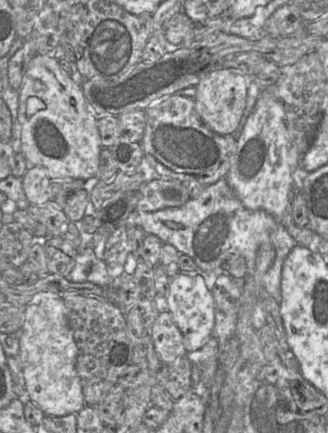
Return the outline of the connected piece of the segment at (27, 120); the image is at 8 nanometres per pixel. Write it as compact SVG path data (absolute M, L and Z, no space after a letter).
M37 54L29 63L19 88L18 121L21 126L20 152L29 165L44 167L51 180L84 180L88 185L97 178L102 144L98 117L90 109L81 86L59 66L57 59Z

